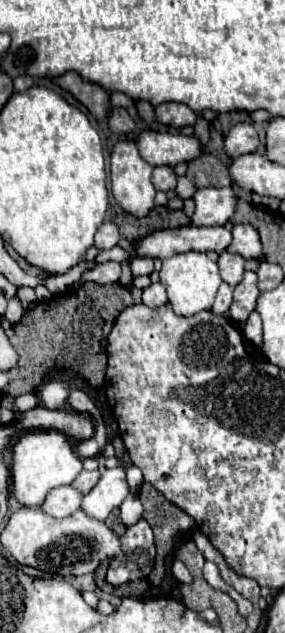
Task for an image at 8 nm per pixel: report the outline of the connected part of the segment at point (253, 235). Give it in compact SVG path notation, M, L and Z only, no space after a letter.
M234 225L232 227L232 243L226 247L230 253L238 253L244 259L260 259L262 257L262 241L258 231L252 225Z

